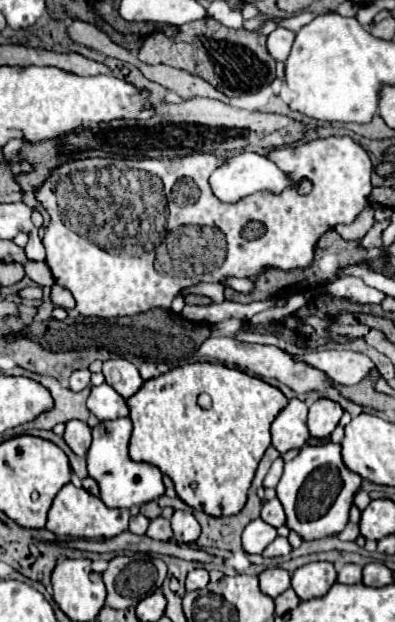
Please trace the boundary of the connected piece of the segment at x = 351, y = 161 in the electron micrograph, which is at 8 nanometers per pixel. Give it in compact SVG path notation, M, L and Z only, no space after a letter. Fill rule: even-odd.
M327 137L327 139L309 141L309 143L303 143L303 145L297 145L297 147L281 147L281 151L271 151L267 155L285 173L289 173L289 175L305 175L305 177L313 179L313 191L307 197L301 197L295 191L285 191L285 195L265 195L265 191L263 191L263 193L253 195L251 199L241 199L241 203L235 203L235 205L221 203L211 193L211 189L207 185L207 179L209 179L213 167L217 167L217 163L221 163L223 157L213 157L213 155L207 155L207 153L197 153L197 155L187 155L187 157L173 157L173 159L145 157L145 159L137 159L137 161L129 161L129 159L101 159L101 157L95 157L95 159L73 159L73 161L67 161L67 163L55 167L49 173L49 177L45 179L45 185L41 185L39 189L33 191L35 199L51 215L51 221L49 221L49 225L45 229L43 245L45 245L45 253L47 253L45 263L53 271L55 283L61 285L63 289L67 289L73 295L73 299L77 303L75 309L81 315L87 315L87 317L93 315L93 317L105 317L107 319L107 317L121 317L121 315L137 315L141 311L147 311L149 307L165 307L165 309L169 309L171 301L179 295L181 289L185 289L189 285L195 285L199 281L221 281L227 275L231 275L231 277L257 277L267 267L279 267L279 269L309 267L311 261L313 261L313 253L315 253L315 245L317 245L319 235L323 235L325 231L333 229L339 223L345 223L345 225L353 223L359 217L359 213L365 209L365 193L371 193L371 189L373 189L371 187L371 179L369 179L371 177L369 153L359 143L355 143L351 137ZM163 193L167 197L167 209L169 209L165 231L163 231L163 201L161 201ZM139 203L141 203L141 209L145 213L145 219L141 219L141 221L137 219Z

